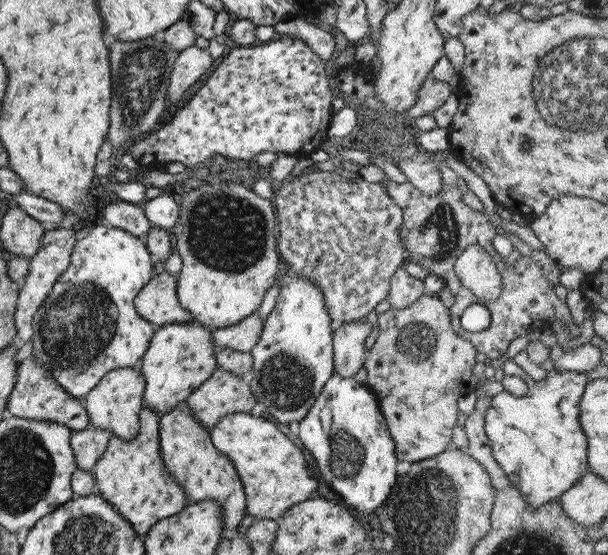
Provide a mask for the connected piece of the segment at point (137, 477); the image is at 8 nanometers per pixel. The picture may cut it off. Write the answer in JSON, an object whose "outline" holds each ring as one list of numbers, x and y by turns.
{"outline":[[141,407,136,436,125,441,110,435,105,451,90,470,98,493,132,525,139,536,146,534,157,520,179,513,187,502,185,490,169,475,161,459,156,415,151,408]]}

